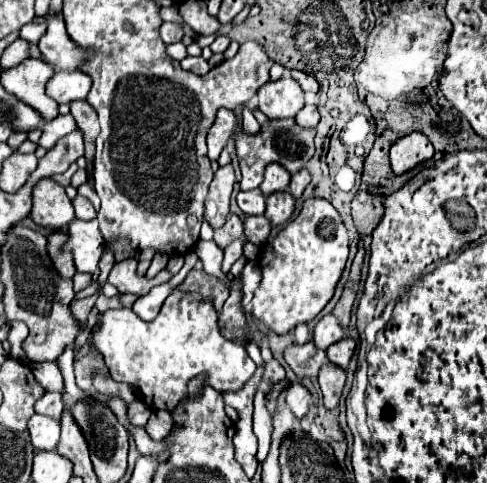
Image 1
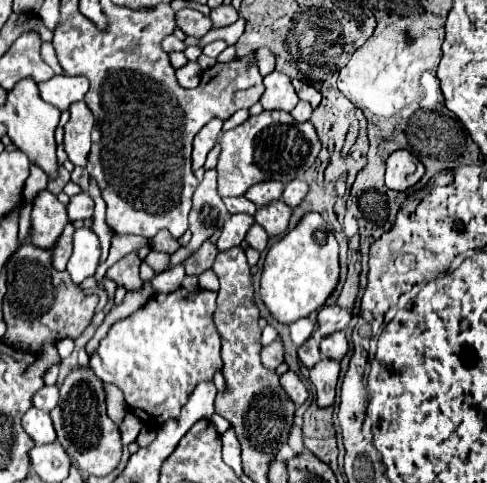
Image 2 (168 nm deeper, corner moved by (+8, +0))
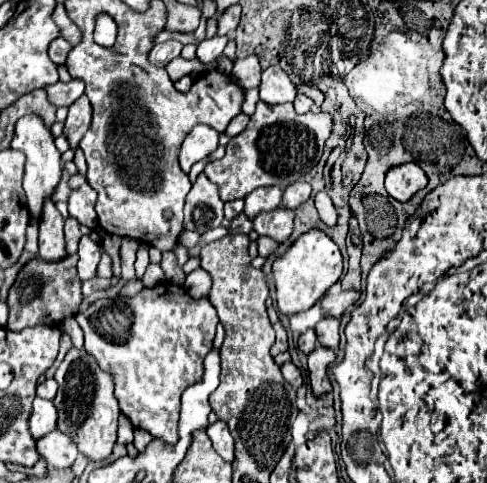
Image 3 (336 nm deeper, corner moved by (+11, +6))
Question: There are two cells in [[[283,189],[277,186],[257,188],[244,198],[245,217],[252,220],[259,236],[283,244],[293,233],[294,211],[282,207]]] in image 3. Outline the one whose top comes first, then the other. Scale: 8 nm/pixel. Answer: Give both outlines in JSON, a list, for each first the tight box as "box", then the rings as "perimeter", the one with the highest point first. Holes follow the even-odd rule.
[{"box":[244,186,283,220],"perimeter":[[[277,186],[257,188],[244,198],[245,217],[253,220],[262,212],[272,212],[282,207],[283,189]]]},{"box":[252,207,294,244],"perimeter":[[[279,207],[272,212],[262,212],[252,220],[253,229],[259,236],[272,238],[283,244],[293,233],[294,211]]]}]

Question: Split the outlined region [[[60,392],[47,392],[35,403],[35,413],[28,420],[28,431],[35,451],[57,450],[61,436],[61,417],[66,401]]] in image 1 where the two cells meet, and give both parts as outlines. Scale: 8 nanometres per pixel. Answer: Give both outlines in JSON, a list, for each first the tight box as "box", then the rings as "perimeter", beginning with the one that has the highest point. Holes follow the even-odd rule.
[{"box":[35,392,66,420],"perimeter":[[[47,392],[39,398],[35,403],[35,413],[45,416],[51,416],[55,420],[61,419],[66,401],[64,394],[60,392]]]},{"box":[28,413,61,451],"perimeter":[[[34,413],[28,420],[28,431],[35,451],[57,450],[61,436],[61,419]]]}]

